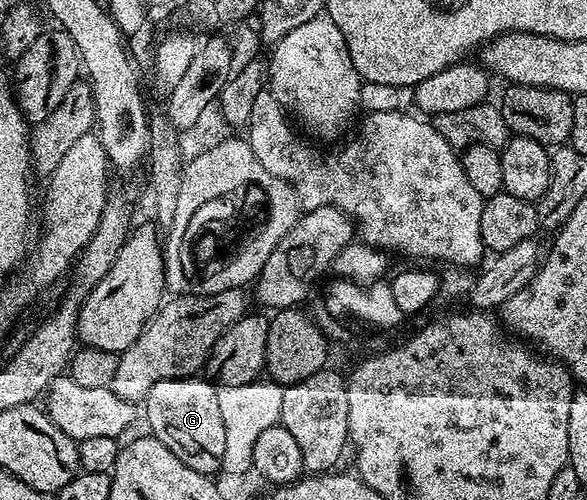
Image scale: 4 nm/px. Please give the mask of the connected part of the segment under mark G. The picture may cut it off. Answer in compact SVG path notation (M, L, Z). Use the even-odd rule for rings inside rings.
M198 376L178 377L157 383L145 399L147 405L147 421L151 424L150 432L165 447L169 447L193 471L215 475L223 469L225 459L225 419L221 419L221 403L219 402L219 389L210 380L202 379Z

